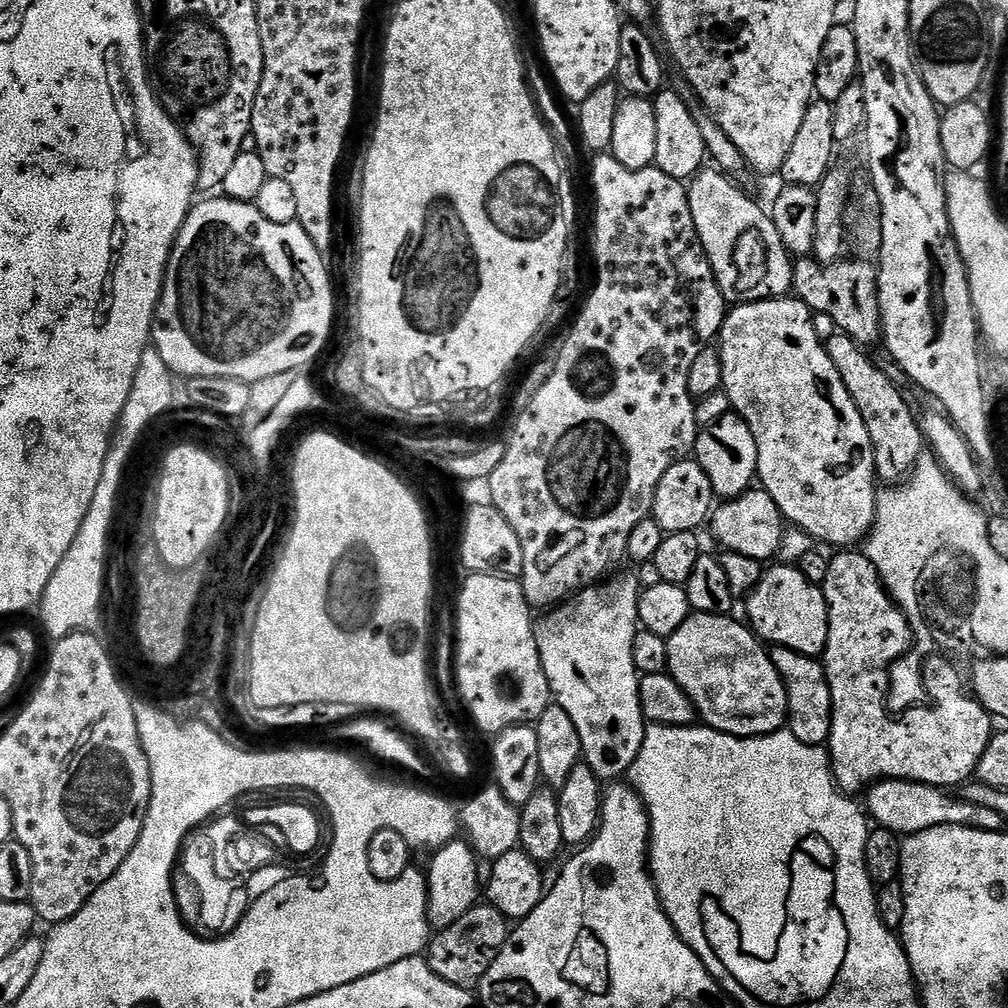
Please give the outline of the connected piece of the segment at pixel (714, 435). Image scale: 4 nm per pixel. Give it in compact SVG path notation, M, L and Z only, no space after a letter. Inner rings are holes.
M735 414L718 418L718 422L699 429L694 459L702 466L702 470L706 470L713 493L724 500L736 499L753 487L757 479L758 446L754 442L754 434L750 434L750 426L746 426L742 417Z

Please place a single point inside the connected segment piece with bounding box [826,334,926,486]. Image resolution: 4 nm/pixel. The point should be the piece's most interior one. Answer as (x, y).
(898, 442)

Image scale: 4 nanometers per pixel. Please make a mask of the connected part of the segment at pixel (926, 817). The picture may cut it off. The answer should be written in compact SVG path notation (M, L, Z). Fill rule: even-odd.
M878 780L867 789L867 796L867 815L879 827L888 828L897 834L911 834L947 824L961 824L967 828L987 832L1003 832L1006 828L1005 818L997 811L961 800L951 791L935 788L929 784L919 784L913 780Z

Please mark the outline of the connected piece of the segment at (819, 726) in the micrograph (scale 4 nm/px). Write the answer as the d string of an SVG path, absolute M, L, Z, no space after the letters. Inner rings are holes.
M773 647L770 655L786 686L787 731L792 732L794 738L798 738L798 742L806 742L806 746L827 745L832 729L832 695L823 663L815 656L798 654L789 648Z

